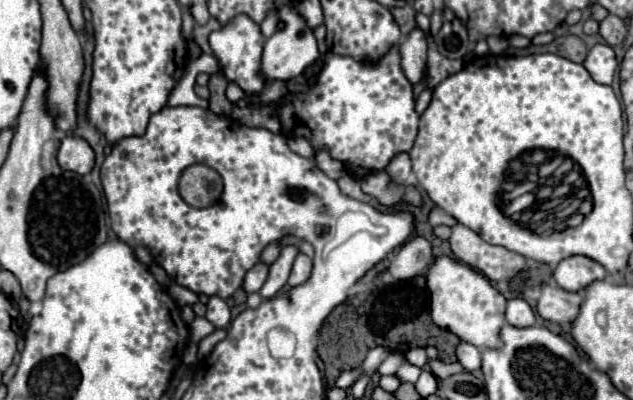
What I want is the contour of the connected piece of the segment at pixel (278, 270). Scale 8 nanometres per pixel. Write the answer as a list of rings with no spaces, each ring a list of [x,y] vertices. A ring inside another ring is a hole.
[[[284,246],[284,248],[282,248],[278,260],[276,260],[274,264],[270,264],[268,280],[266,280],[266,284],[262,286],[262,290],[260,290],[260,296],[262,296],[262,298],[272,298],[272,296],[276,296],[276,294],[284,288],[296,254],[298,254],[298,248],[296,248],[296,246]]]

